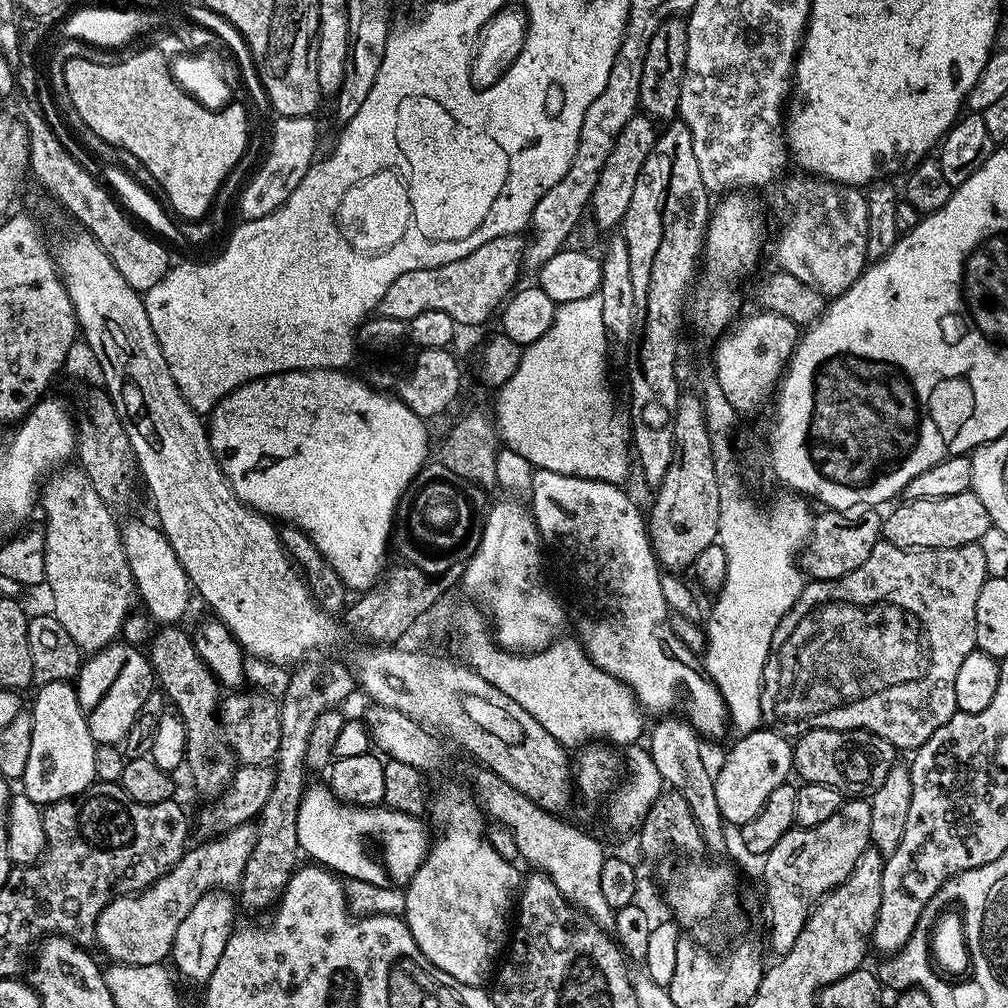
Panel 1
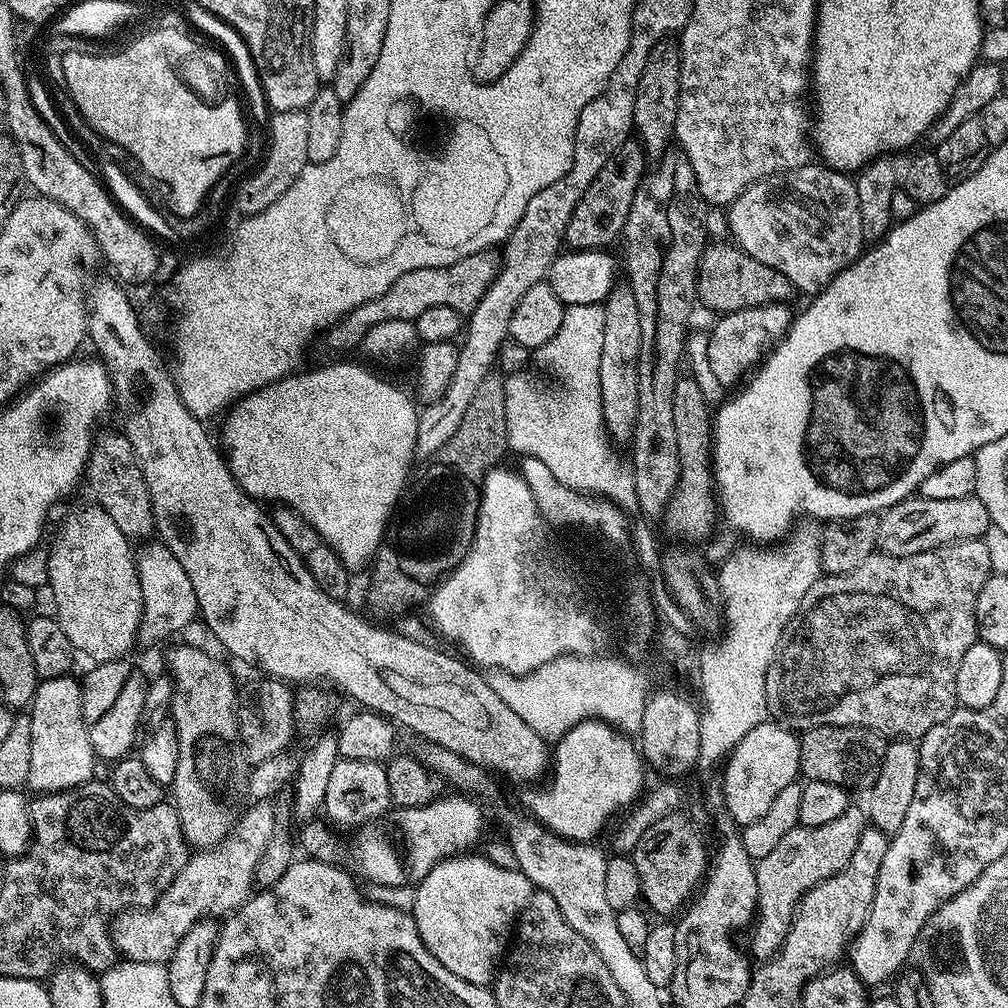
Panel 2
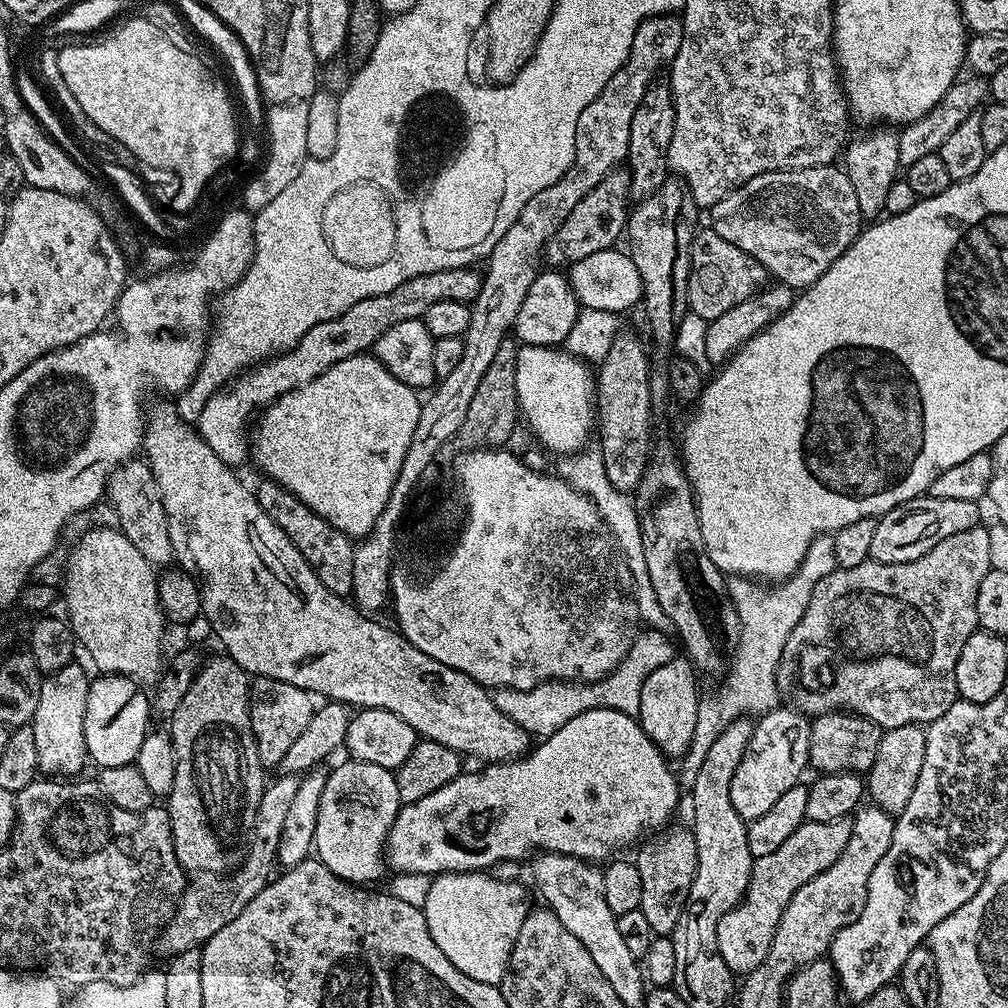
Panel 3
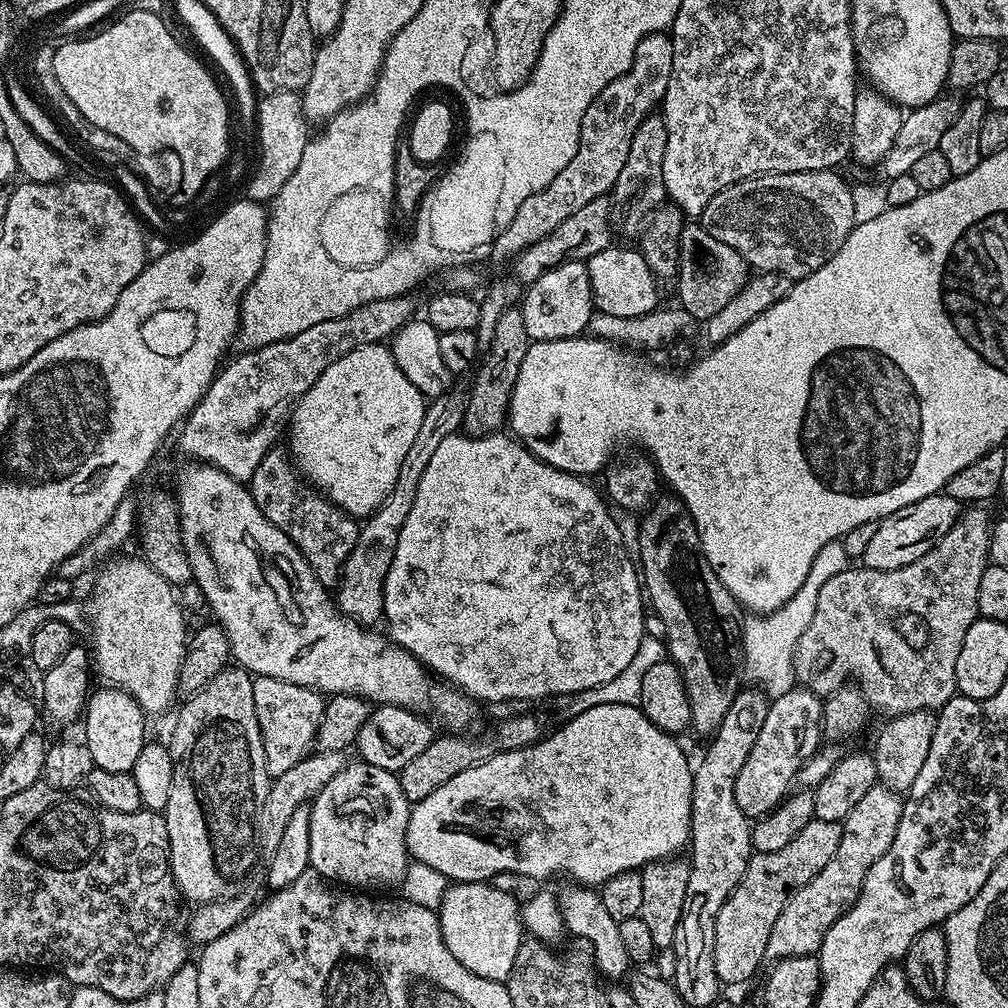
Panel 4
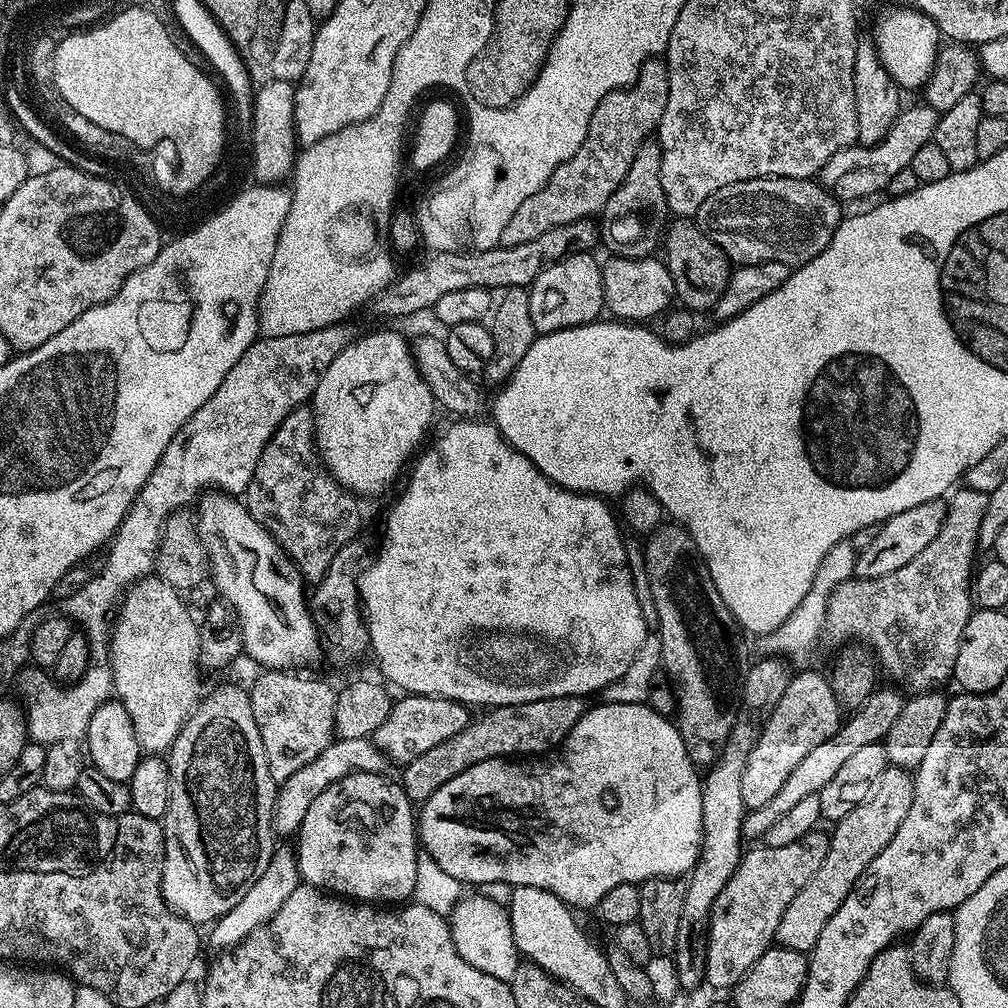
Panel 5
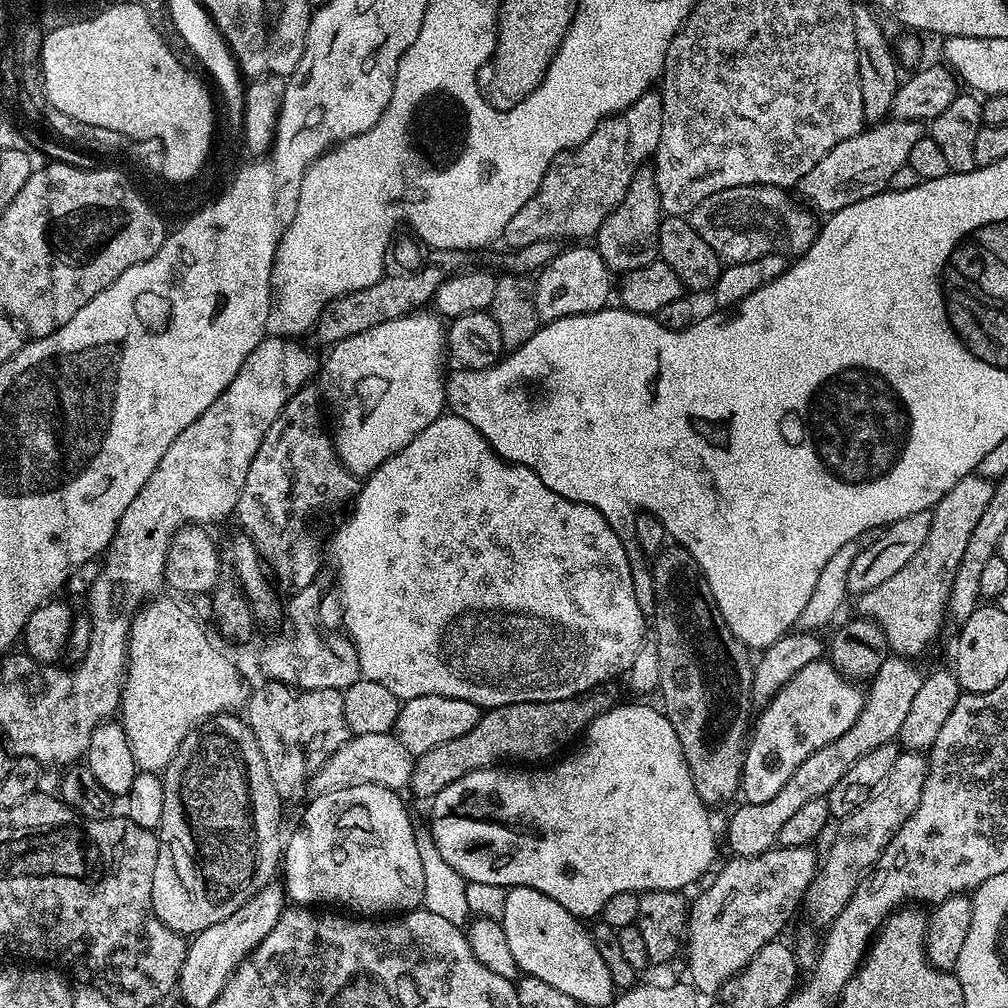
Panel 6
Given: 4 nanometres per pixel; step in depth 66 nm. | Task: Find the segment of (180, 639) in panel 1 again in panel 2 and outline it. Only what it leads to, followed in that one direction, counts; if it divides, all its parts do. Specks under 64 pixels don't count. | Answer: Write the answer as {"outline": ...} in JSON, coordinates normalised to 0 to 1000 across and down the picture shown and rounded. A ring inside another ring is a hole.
{"outline":[[[179,639],[167,647],[166,670],[171,672],[173,688],[169,716],[177,728],[177,760],[173,776],[169,780],[169,794],[177,808],[183,832],[191,842],[210,841],[219,837],[229,825],[240,806],[238,793],[246,784],[248,755],[246,745],[238,735],[236,697],[234,698],[234,675],[230,667],[214,651],[193,643],[190,639]]]}

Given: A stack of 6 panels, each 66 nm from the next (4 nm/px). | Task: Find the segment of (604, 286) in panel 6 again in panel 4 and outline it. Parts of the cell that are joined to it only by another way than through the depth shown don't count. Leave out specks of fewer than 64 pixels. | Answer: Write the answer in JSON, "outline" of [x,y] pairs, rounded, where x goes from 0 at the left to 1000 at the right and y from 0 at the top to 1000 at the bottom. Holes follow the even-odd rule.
{"outline":[[[563,258],[538,272],[523,283],[520,302],[515,303],[518,320],[522,323],[525,338],[561,337],[576,332],[586,322],[589,313],[587,285],[583,263],[577,258]]]}

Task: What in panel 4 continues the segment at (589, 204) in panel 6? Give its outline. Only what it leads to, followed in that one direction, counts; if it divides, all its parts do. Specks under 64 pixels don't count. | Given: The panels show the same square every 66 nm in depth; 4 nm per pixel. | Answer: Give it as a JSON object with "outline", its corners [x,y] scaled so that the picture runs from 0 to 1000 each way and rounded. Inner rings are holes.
{"outline":[[[645,32],[637,38],[637,42],[633,42],[633,46],[629,50],[627,67],[621,69],[621,73],[609,77],[609,81],[605,81],[605,85],[601,85],[601,89],[597,89],[597,93],[593,93],[593,97],[589,97],[589,101],[585,101],[585,105],[581,105],[581,113],[577,113],[575,144],[569,157],[562,164],[562,169],[558,169],[558,173],[554,173],[554,177],[550,177],[550,181],[546,181],[546,185],[542,185],[542,188],[538,188],[534,192],[526,192],[526,196],[522,196],[522,200],[518,200],[518,204],[514,204],[514,212],[510,212],[510,216],[506,216],[506,224],[502,224],[502,228],[494,230],[488,240],[486,250],[489,255],[492,253],[500,260],[507,259],[509,254],[522,248],[522,244],[530,244],[530,240],[542,236],[542,232],[546,232],[546,228],[550,228],[550,224],[554,224],[559,218],[565,216],[565,212],[569,212],[569,208],[577,208],[577,204],[581,204],[581,200],[589,200],[589,196],[603,194],[606,191],[609,181],[613,181],[613,173],[617,173],[617,165],[621,165],[621,156],[625,153],[625,141],[629,138],[629,129],[633,129],[633,125],[641,116],[648,114],[659,102],[659,94],[665,85],[668,65],[669,50],[667,49],[666,35],[659,32]]]}

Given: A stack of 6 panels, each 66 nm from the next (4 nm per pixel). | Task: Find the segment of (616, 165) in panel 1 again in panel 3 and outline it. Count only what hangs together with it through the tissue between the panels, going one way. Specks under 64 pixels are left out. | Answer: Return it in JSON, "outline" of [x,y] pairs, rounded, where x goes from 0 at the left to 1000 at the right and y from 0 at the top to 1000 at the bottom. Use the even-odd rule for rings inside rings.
{"outline":[[[616,165],[611,170],[601,173],[567,211],[554,224],[554,228],[540,245],[538,254],[548,264],[566,264],[577,260],[577,256],[585,256],[585,252],[593,252],[593,248],[608,245],[611,237],[618,235],[621,230],[623,212],[625,209],[625,173],[622,166]],[[544,257],[544,258],[543,258]],[[560,262],[560,263],[556,263]]]}

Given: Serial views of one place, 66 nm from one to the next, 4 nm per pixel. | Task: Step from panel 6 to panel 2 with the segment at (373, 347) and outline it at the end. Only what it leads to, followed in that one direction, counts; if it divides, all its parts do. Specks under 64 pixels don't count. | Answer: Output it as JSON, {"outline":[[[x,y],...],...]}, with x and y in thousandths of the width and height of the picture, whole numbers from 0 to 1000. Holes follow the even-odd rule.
{"outline":[[[325,361],[322,365],[312,366],[311,369],[302,368],[298,367],[289,373],[281,373],[280,376],[273,377],[272,380],[265,381],[262,385],[256,385],[254,388],[246,390],[229,402],[221,414],[223,417],[220,444],[224,449],[230,473],[237,478],[238,484],[245,492],[255,498],[274,496],[270,498],[283,504],[291,504],[293,508],[300,510],[300,514],[304,514],[304,518],[308,518],[308,522],[312,522],[312,526],[315,526],[315,530],[319,530],[319,534],[323,534],[325,541],[339,553],[341,561],[347,565],[353,565],[361,559],[364,561],[373,551],[373,547],[376,546],[377,540],[382,535],[387,513],[406,479],[413,450],[415,405],[414,402],[409,402],[408,395],[399,386],[392,385],[387,378],[372,373],[367,366],[360,365],[357,361]]]}

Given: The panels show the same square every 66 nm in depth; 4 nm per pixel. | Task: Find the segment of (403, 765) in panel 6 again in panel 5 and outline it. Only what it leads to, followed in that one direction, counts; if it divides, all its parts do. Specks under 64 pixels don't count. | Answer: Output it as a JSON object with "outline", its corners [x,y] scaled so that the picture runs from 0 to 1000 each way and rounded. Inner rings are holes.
{"outline":[[[334,733],[325,738],[323,744],[319,744],[319,748],[315,748],[315,752],[312,752],[312,756],[304,756],[304,760],[300,760],[300,764],[288,768],[288,772],[284,772],[277,779],[272,807],[273,824],[279,830],[281,830],[280,828],[293,830],[300,819],[300,812],[304,812],[304,804],[308,804],[308,796],[312,796],[312,792],[315,792],[315,788],[319,788],[319,784],[323,784],[331,776],[352,766],[380,767],[381,758],[383,759],[381,747],[376,746],[368,733]]]}

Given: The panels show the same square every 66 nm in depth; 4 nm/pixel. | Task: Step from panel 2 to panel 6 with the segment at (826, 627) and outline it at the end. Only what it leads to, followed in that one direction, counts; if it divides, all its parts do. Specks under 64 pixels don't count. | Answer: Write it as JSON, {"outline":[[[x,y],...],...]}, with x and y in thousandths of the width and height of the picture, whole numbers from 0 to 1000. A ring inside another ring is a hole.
{"outline":[[[965,470],[954,474],[924,505],[925,517],[923,530],[915,538],[915,546],[891,565],[891,569],[879,573],[875,581],[859,585],[848,596],[854,612],[867,615],[879,629],[882,644],[901,645],[897,643],[921,643],[929,635],[929,630],[937,623],[937,611],[941,610],[940,594],[950,565],[954,550],[958,547],[958,538],[974,506],[982,499],[985,477],[977,472]]]}

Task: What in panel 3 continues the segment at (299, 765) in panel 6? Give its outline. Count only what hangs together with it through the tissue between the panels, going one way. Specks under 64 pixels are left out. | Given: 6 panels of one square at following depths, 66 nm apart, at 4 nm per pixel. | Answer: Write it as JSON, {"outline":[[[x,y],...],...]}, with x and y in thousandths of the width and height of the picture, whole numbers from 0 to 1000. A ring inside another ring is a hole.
{"outline":[[[254,671],[246,684],[246,707],[248,720],[256,740],[258,755],[264,760],[277,760],[284,744],[296,733],[296,728],[304,723],[312,705],[311,691],[288,677],[272,673]]]}

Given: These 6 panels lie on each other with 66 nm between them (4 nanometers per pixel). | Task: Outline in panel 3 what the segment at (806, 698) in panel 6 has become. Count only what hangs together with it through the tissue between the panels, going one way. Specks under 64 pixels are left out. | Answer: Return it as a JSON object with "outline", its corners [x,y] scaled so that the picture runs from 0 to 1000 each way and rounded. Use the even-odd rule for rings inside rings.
{"outline":[[[771,700],[759,706],[749,715],[750,723],[740,740],[740,748],[736,748],[736,756],[732,756],[732,764],[728,764],[728,772],[724,772],[724,796],[728,796],[728,804],[739,813],[752,812],[759,804],[764,804],[775,788],[780,788],[784,780],[795,777],[798,762],[803,761],[802,745],[804,744],[804,714],[797,706],[785,700]]]}

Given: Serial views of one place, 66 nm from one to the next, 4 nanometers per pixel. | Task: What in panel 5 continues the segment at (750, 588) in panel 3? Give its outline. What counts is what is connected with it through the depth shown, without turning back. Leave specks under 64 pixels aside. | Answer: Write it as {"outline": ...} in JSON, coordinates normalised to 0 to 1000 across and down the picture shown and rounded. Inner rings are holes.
{"outline":[[[839,535],[831,538],[831,542],[827,542],[827,546],[823,546],[823,550],[819,550],[819,554],[815,554],[815,558],[812,562],[812,569],[808,569],[808,577],[804,577],[804,585],[800,585],[800,593],[796,593],[796,597],[790,602],[788,609],[784,609],[784,613],[780,613],[780,617],[776,617],[776,621],[772,621],[772,625],[761,628],[757,632],[763,648],[773,649],[778,653],[787,653],[786,651],[794,651],[797,647],[805,645],[806,638],[809,637],[813,627],[815,629],[818,626],[817,618],[823,589],[827,589],[827,585],[831,585],[831,581],[835,581],[835,577],[849,571],[850,551],[851,546],[845,540],[844,535]]]}

